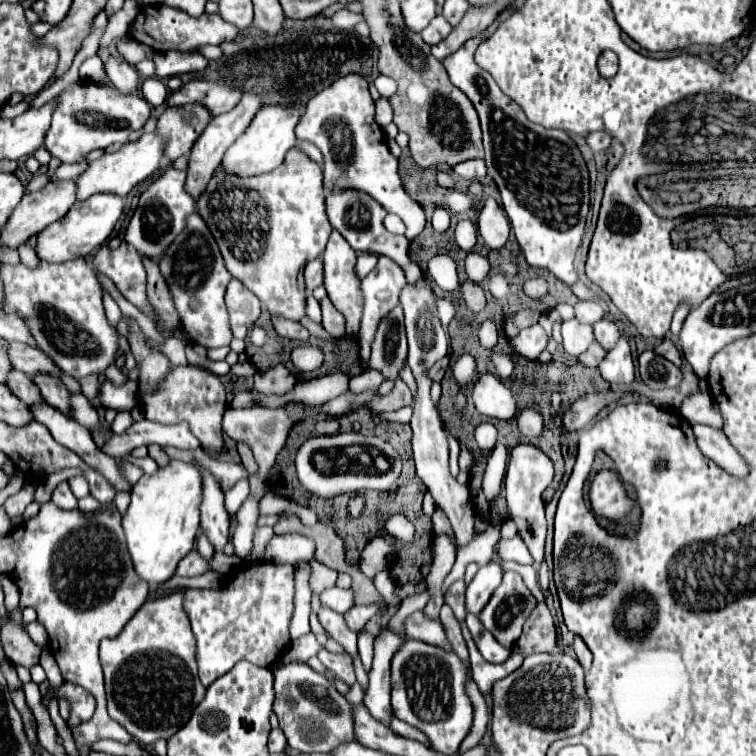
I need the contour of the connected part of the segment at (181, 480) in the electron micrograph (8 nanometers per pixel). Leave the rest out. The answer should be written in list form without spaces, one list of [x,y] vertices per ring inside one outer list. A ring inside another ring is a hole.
[[[170,461],[166,469],[158,469],[158,473],[150,477],[144,475],[134,485],[132,501],[122,515],[122,527],[136,575],[150,583],[150,587],[158,587],[172,579],[180,559],[192,551],[200,525],[200,489],[200,471],[182,461]]]

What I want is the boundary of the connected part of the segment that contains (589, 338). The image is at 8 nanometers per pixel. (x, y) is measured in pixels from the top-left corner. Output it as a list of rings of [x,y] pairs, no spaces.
[[[576,319],[562,321],[562,337],[564,337],[564,343],[562,343],[564,351],[570,355],[580,355],[594,341],[592,327]]]

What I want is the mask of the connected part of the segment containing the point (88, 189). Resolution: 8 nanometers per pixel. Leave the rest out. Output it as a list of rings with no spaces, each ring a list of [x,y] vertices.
[[[144,133],[140,139],[124,145],[116,153],[104,153],[100,159],[92,161],[88,169],[78,177],[78,199],[84,201],[94,193],[116,193],[128,195],[138,183],[152,177],[160,169],[160,159],[164,157],[166,145],[158,133]]]

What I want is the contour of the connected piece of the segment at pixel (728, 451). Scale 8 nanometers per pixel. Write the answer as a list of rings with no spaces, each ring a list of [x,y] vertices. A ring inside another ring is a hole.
[[[694,425],[692,429],[694,429],[698,449],[706,457],[710,457],[722,469],[726,469],[728,473],[732,473],[736,477],[744,477],[744,473],[748,473],[748,467],[744,465],[742,457],[736,453],[736,449],[730,445],[724,431],[718,431],[710,425]]]

